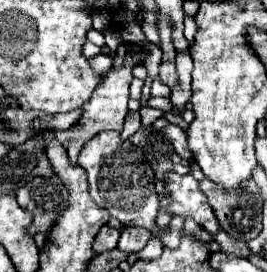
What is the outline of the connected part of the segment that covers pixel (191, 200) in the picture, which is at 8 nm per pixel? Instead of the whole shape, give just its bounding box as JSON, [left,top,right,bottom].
[160,171,220,235]

